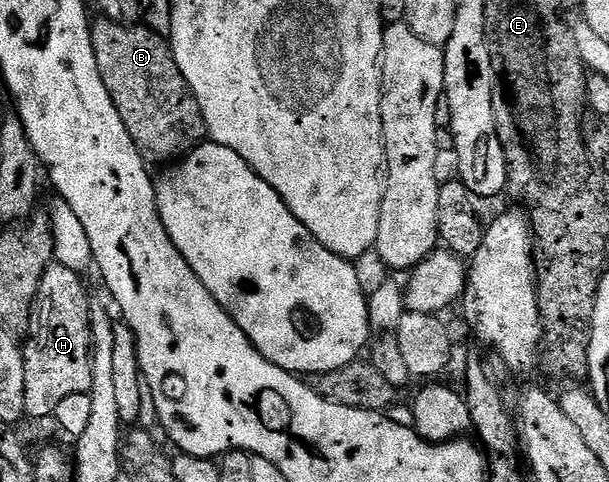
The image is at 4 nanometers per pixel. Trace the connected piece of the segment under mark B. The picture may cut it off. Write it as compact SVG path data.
M104 16L97 20L90 26L96 67L143 161L174 163L203 144L208 137L204 115L176 63L169 40L161 33L153 33L142 23L121 25Z

